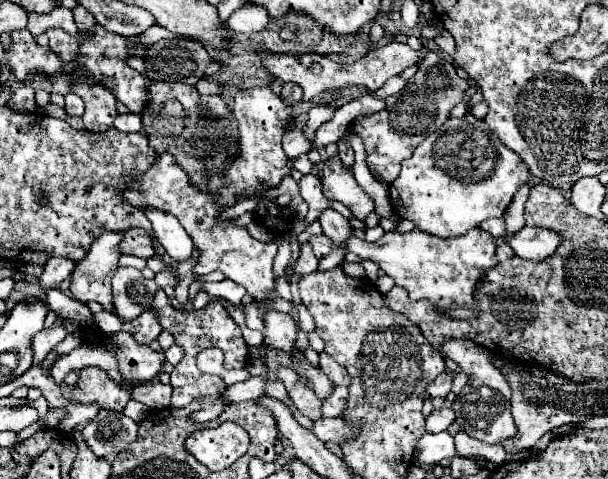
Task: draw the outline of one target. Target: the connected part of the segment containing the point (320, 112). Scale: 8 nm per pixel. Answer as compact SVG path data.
M326 103L326 105L314 105L310 111L308 111L308 121L306 121L306 129L304 129L304 137L310 141L310 147L314 149L314 133L316 129L326 123L328 119L332 119L334 115L334 109Z

